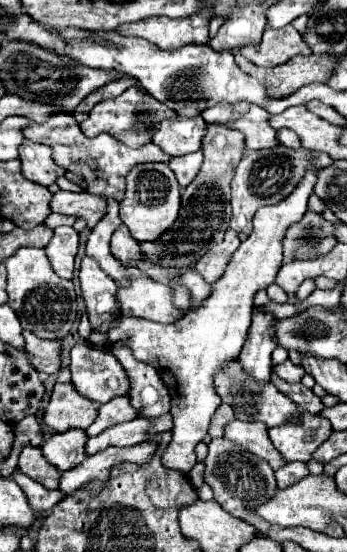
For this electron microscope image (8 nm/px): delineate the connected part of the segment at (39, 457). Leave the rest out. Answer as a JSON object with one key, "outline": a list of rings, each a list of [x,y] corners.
{"outline":[[[33,446],[23,448],[21,458],[19,458],[19,470],[27,474],[29,478],[33,478],[35,482],[43,484],[45,488],[57,490],[59,470],[43,458],[43,452],[39,448],[33,448]]]}

